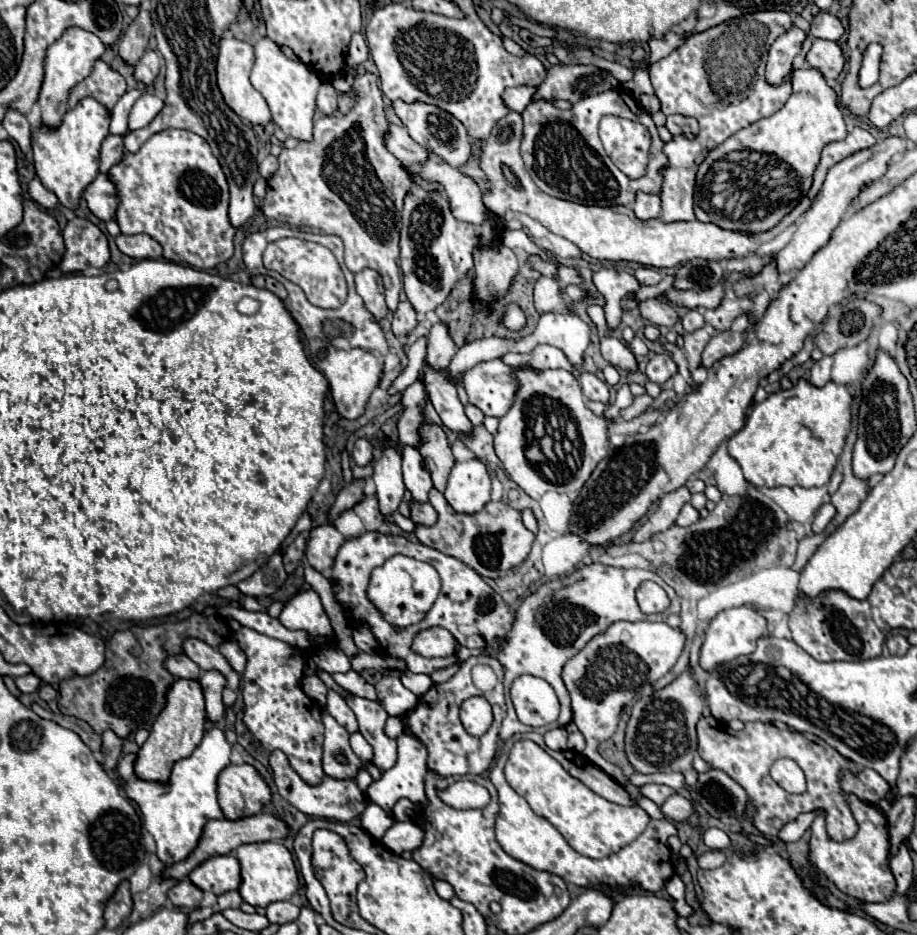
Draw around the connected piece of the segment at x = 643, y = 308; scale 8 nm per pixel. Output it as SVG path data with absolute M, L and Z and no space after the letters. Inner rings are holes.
M660 298L640 300L638 310L640 310L642 318L646 318L650 324L656 324L656 326L672 328L676 324L676 320L678 320L678 314L674 312L674 308L670 304L666 304L666 302L662 302Z

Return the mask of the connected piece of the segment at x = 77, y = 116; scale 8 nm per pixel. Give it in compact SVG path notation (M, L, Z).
M86 96L76 104L76 108L64 114L60 126L40 124L36 130L32 130L32 154L36 174L40 182L58 196L62 206L76 208L82 190L96 178L100 164L100 148L104 138L110 134L108 128L110 110L92 96Z

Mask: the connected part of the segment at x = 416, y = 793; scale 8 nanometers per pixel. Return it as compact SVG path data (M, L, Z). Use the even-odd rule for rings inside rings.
M404 732L402 736L398 736L398 762L394 764L394 768L384 772L380 780L372 782L366 796L370 802L378 804L386 812L392 812L394 804L400 798L408 798L410 802L414 802L418 806L426 804L426 796L424 796L424 774L426 774L426 770L428 770L426 768L426 746L414 734Z

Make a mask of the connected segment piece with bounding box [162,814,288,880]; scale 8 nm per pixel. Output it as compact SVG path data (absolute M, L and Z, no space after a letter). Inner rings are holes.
M258 814L258 816L248 816L248 818L242 818L242 820L208 820L206 826L204 826L204 832L200 836L200 842L198 846L194 848L194 852L182 860L182 862L176 862L172 866L166 866L162 876L164 878L176 878L176 880L182 880L190 874L190 870L194 870L198 864L202 864L206 858L210 856L216 856L216 854L230 854L234 852L238 846L242 844L254 844L254 842L280 842L284 836L288 834L288 828L282 820L270 816L270 814Z

